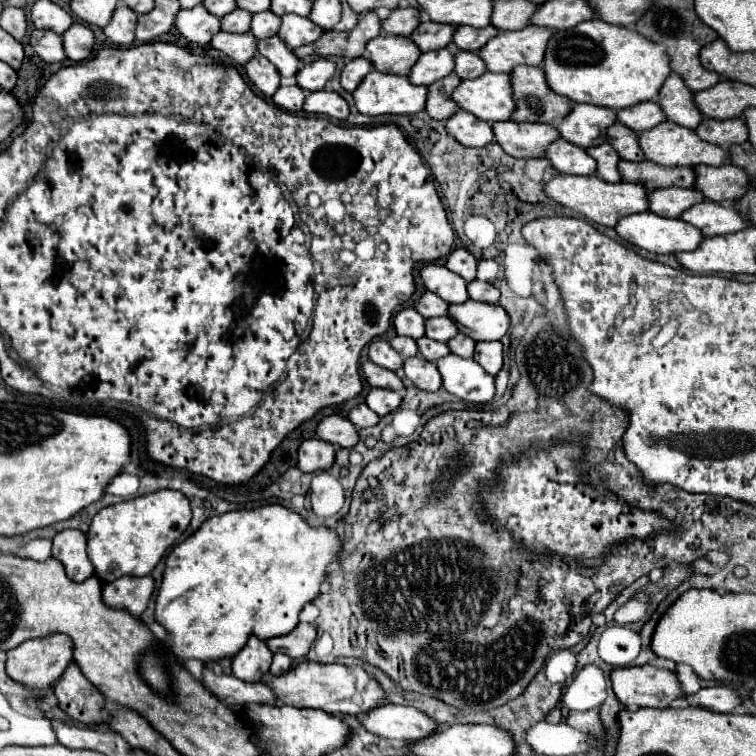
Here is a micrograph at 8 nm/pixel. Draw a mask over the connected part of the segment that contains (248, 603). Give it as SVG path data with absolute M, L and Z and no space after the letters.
M282 504L232 510L208 518L196 534L174 546L166 560L164 580L156 598L156 622L174 636L168 650L180 658L208 662L234 656L250 634L266 640L292 632L304 604L320 594L320 584L328 578L328 566L338 560L340 548L342 540L336 530L314 528L298 512Z

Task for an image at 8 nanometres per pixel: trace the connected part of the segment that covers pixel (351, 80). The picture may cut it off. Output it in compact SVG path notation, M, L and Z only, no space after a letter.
M368 58L350 60L350 62L344 66L344 70L342 70L340 82L342 82L342 86L344 86L348 92L354 92L368 72L372 72L372 62L370 62Z

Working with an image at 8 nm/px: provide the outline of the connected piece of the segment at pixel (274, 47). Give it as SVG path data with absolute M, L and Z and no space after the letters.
M278 34L264 38L264 40L258 40L258 52L264 54L278 68L282 78L296 76L300 58L294 54L292 48L288 48L288 44L284 44L284 40L280 40Z

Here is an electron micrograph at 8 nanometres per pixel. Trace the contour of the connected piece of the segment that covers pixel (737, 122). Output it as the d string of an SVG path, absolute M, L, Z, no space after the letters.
M740 118L732 120L702 120L696 128L696 134L718 146L730 146L730 144L742 144L748 140L748 130L744 130L744 124Z

